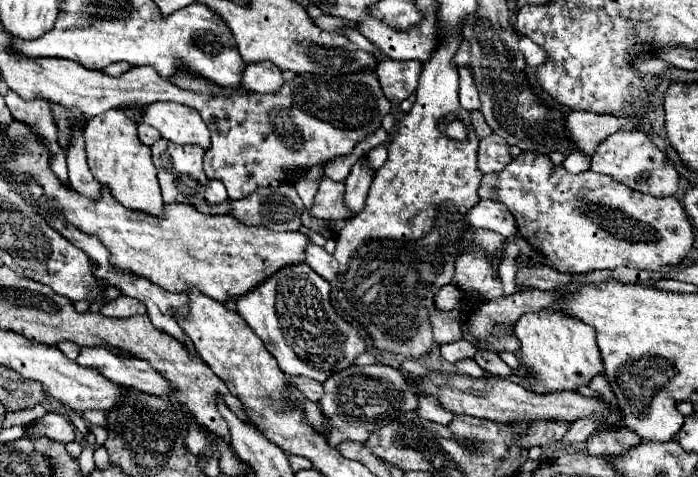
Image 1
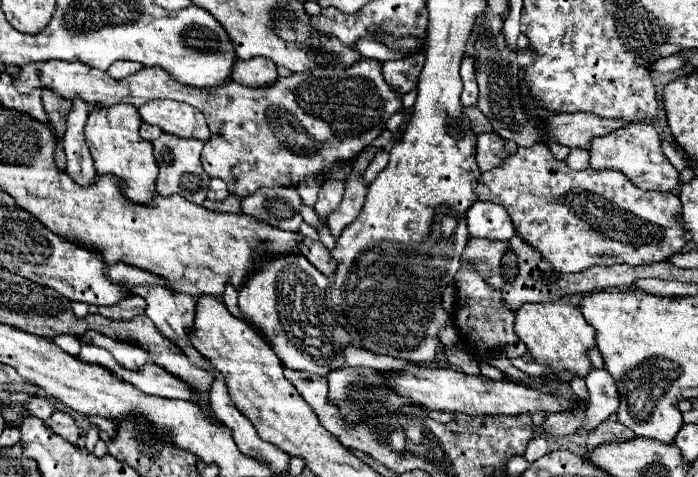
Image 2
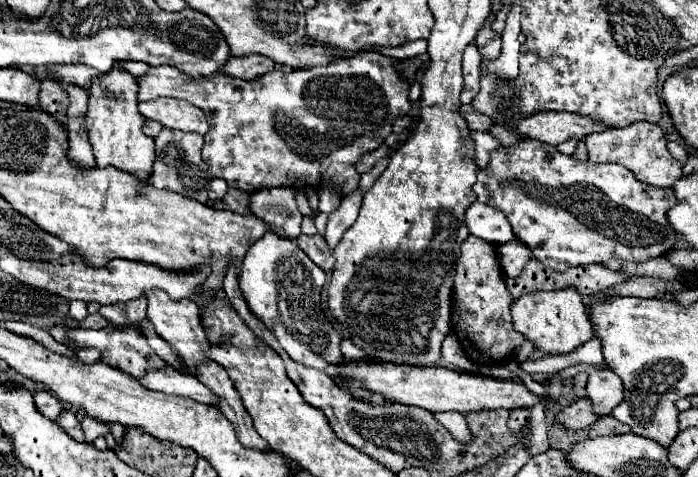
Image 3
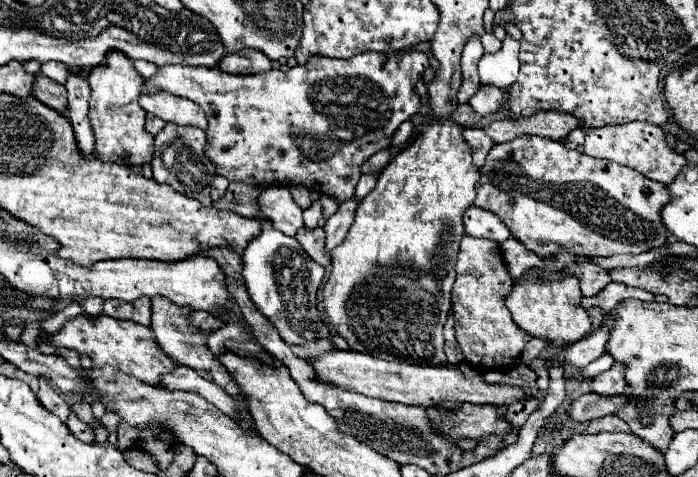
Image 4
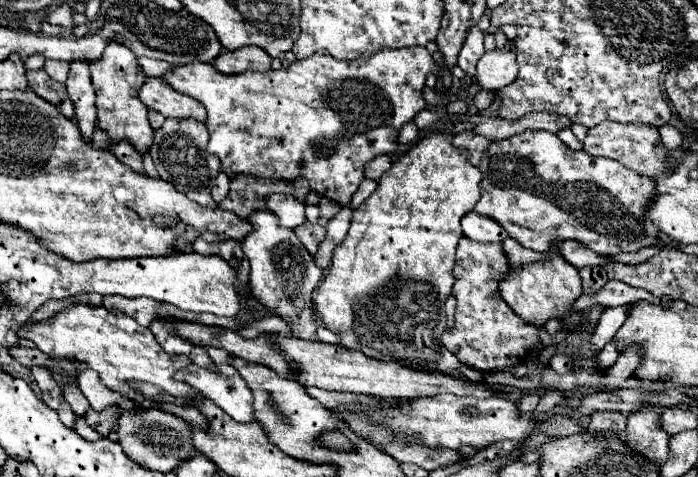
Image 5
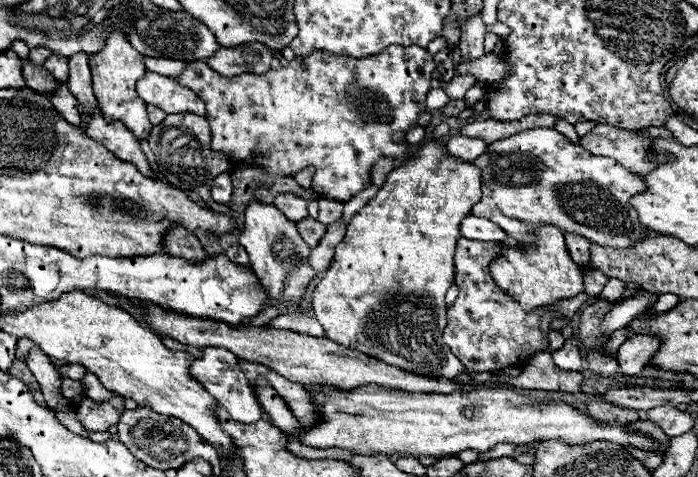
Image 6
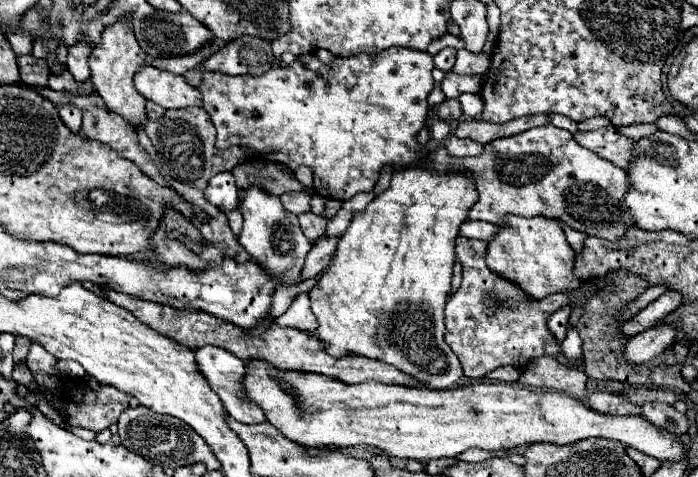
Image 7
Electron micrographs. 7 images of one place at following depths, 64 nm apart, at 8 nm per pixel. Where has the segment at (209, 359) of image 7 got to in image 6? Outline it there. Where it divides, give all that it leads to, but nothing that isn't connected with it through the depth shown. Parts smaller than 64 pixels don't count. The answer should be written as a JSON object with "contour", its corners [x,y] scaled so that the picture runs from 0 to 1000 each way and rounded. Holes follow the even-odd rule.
{"contour":[[[292,730],[289,746],[275,759],[272,784],[312,839],[312,847],[318,855],[327,860],[327,868],[335,881],[355,889],[355,885],[367,885],[367,881],[378,876],[378,864],[375,864],[367,830],[361,826],[358,801],[341,763],[341,751],[332,738],[327,738],[321,730]]]}

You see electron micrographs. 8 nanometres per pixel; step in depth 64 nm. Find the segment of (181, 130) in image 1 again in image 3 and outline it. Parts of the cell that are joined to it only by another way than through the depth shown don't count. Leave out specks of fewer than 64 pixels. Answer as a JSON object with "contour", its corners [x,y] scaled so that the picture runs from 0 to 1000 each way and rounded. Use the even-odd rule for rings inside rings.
{"contour":[[[223,205],[223,210],[212,210],[212,214],[201,214],[201,235],[209,247],[226,252],[232,264],[246,268],[246,273],[284,277],[284,281],[298,277],[298,256],[295,256],[292,235],[287,226],[269,218],[266,210]]]}

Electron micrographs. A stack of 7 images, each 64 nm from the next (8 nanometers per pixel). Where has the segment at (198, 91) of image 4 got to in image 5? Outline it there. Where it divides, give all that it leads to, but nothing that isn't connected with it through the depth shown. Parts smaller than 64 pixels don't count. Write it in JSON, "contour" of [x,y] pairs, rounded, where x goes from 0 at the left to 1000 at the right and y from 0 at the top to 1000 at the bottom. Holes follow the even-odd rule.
{"contour":[[[587,96],[556,101],[530,122],[510,126],[481,126],[464,109],[453,109],[438,126],[424,126],[410,143],[384,147],[378,155],[350,151],[324,159],[309,151],[304,134],[275,130],[252,138],[235,168],[255,193],[275,201],[295,222],[295,264],[301,277],[298,319],[315,331],[318,361],[327,369],[361,365],[370,373],[401,377],[436,369],[453,407],[496,432],[521,377],[521,348],[544,323],[567,323],[576,264],[590,256],[593,243],[610,226],[605,193],[613,151],[628,151],[616,109],[605,96]]]}

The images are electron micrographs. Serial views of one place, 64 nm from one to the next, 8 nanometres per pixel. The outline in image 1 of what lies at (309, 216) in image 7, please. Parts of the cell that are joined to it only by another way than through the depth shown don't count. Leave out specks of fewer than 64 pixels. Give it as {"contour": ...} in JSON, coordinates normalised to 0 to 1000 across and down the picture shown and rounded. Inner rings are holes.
{"contour":[[[444,507],[438,516],[438,549],[458,579],[464,579],[467,587],[479,587],[481,574],[484,574],[484,549],[481,549],[481,541],[476,532],[470,532],[461,516],[453,516],[450,507]]]}

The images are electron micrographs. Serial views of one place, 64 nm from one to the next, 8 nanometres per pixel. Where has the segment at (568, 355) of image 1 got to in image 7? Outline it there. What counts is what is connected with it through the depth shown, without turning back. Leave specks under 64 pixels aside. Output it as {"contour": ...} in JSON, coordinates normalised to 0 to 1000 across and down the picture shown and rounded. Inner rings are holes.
{"contour":[[[728,453],[728,461],[713,474],[713,491],[699,507],[696,553],[719,583],[742,591],[748,608],[768,629],[831,600],[831,587],[819,574],[822,524],[814,512],[802,470],[797,461],[782,461],[782,453]]]}

